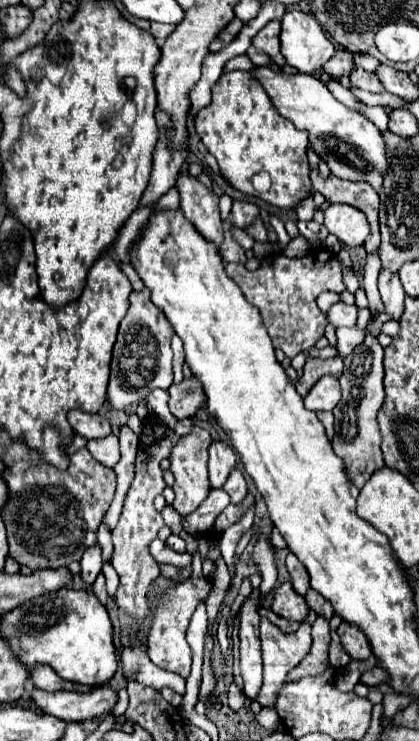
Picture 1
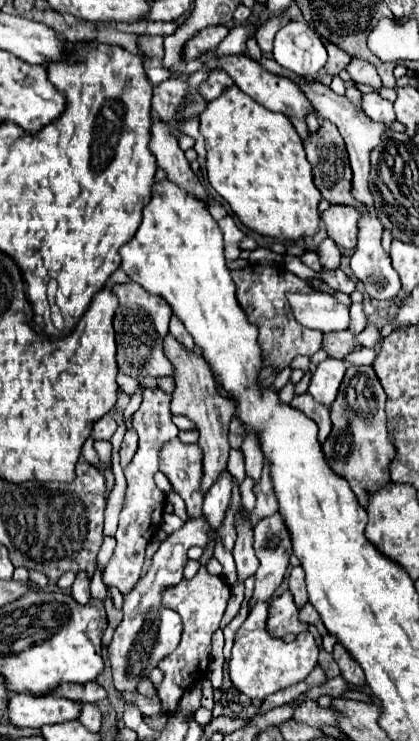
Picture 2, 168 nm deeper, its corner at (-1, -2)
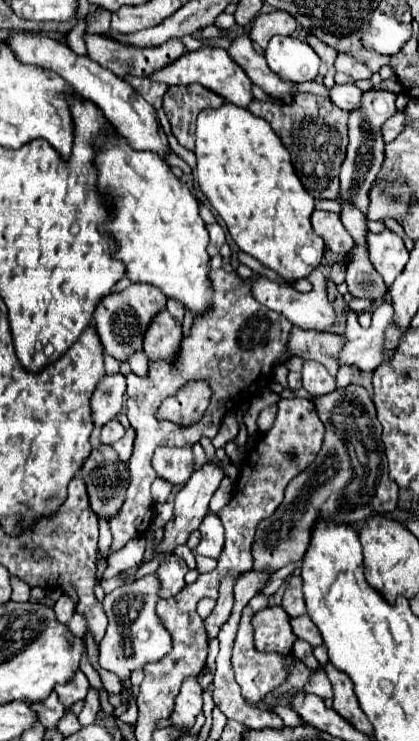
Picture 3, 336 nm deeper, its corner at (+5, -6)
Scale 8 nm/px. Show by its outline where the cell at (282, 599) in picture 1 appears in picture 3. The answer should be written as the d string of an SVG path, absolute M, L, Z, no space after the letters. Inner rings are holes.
M264 608L254 614L254 648L260 652L290 654L296 636L290 628L290 618L284 608Z

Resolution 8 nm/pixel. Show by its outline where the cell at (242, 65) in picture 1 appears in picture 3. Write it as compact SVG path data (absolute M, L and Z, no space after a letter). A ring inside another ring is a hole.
M124 76L124 78L126 78L126 82L130 82L130 84L136 88L136 92L138 92L146 102L150 102L156 110L162 108L162 96L166 94L168 86L164 86L164 84L160 84L160 82L152 82L152 80L148 80L148 78L138 78L138 76Z

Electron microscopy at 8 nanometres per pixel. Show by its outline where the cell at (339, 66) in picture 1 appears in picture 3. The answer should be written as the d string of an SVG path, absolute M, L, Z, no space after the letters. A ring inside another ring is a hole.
M308 36L306 38L306 42L310 44L310 48L320 56L320 60L322 60L322 68L320 68L320 74L324 74L328 68L332 68L334 66L334 60L336 60L336 56L338 56L338 52L334 50L334 48L330 48L328 44L324 44L322 40L318 40L316 36Z

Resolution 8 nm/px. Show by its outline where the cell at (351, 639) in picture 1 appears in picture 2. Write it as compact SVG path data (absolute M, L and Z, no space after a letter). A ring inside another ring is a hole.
M336 642L332 654L334 654L334 658L336 658L336 662L338 662L340 670L342 670L342 676L344 676L350 684L354 684L354 686L358 686L358 688L364 688L364 686L366 686L364 670L358 666L358 662L354 662L354 658L350 658L350 654L346 654L346 648L342 648L340 642Z

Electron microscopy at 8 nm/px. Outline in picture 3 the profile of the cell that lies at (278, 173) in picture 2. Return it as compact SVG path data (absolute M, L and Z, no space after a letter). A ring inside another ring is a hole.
M226 102L224 106L220 108L208 108L208 110L202 110L198 114L198 122L196 122L196 160L198 160L198 184L200 184L200 190L206 194L206 198L210 200L210 204L214 206L214 210L220 214L220 218L226 222L228 226L228 232L232 236L232 240L238 244L238 248L250 256L254 256L264 268L270 268L274 270L286 284L294 284L302 278L308 278L308 274L320 264L322 260L322 254L324 254L324 240L312 230L310 226L310 216L314 212L314 198L304 190L302 182L298 180L292 164L290 164L290 154L288 150L282 146L280 138L274 134L274 130L270 128L270 124L258 116L254 116L252 112L248 112L246 108L240 108L240 106L234 106L230 102Z

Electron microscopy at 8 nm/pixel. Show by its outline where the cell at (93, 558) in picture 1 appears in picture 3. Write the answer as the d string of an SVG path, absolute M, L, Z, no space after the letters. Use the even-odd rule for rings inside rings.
M60 596L60 600L54 604L54 612L56 612L56 620L60 624L66 624L72 618L72 614L76 612L76 606L68 596Z

